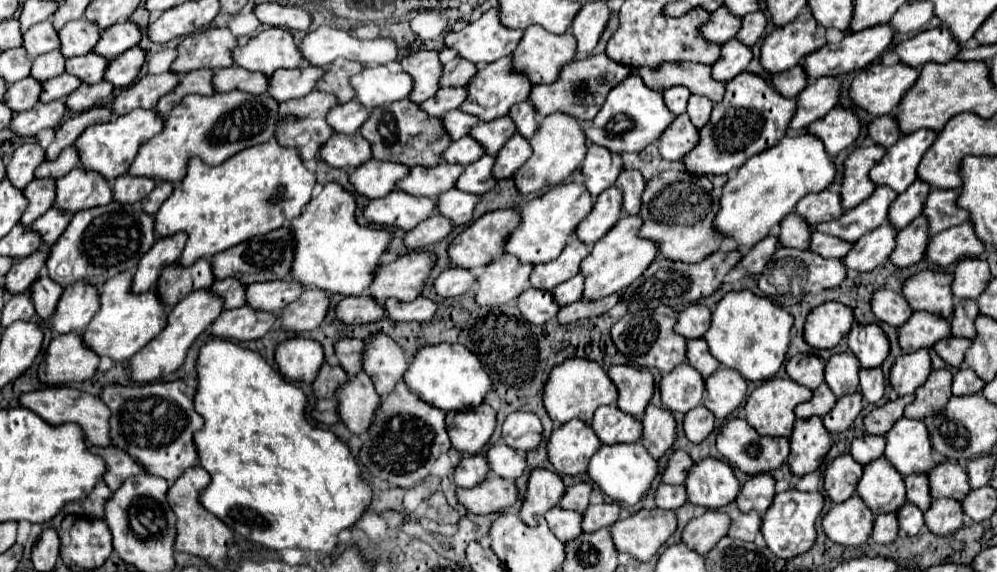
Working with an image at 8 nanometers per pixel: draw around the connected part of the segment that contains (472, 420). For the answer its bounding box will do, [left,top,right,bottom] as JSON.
[446,402,496,454]

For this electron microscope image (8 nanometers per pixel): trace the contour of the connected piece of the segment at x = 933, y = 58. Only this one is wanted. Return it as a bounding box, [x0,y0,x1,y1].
[894,26,960,68]

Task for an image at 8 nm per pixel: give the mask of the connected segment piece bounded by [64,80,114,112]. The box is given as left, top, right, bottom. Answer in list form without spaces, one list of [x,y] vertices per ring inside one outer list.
[[[104,80],[98,84],[82,84],[78,86],[78,90],[74,90],[74,94],[70,94],[70,98],[64,100],[64,104],[70,112],[84,112],[96,106],[98,100],[112,96],[112,92],[114,86],[110,86],[110,82]]]

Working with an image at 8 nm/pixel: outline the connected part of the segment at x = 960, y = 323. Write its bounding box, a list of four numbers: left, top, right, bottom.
[952,300,980,338]

